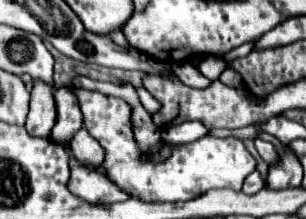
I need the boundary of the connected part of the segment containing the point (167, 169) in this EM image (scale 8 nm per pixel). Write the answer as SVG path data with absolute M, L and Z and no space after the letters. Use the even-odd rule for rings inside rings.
M77 88L75 94L79 98L85 128L107 152L105 162L103 162L107 176L113 178L113 182L119 188L133 194L133 198L141 198L147 202L153 202L153 200L179 202L179 200L197 198L205 194L205 190L219 190L219 188L241 190L245 176L251 174L257 166L257 160L245 148L243 140L213 138L213 136L203 136L195 142L175 146L173 154L163 164L143 164L141 158L147 154L141 152L133 140L129 104L121 98L89 92L83 88Z

